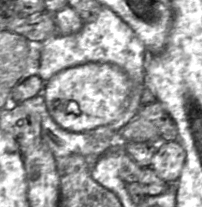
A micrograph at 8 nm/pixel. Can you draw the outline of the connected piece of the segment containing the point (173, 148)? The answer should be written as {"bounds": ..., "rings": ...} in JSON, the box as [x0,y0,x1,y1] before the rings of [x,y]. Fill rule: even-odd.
{"bounds":[150,141,186,184],"rings":[[[179,141],[161,142],[152,157],[150,167],[159,178],[174,184],[180,177],[185,161],[186,152]]]}

